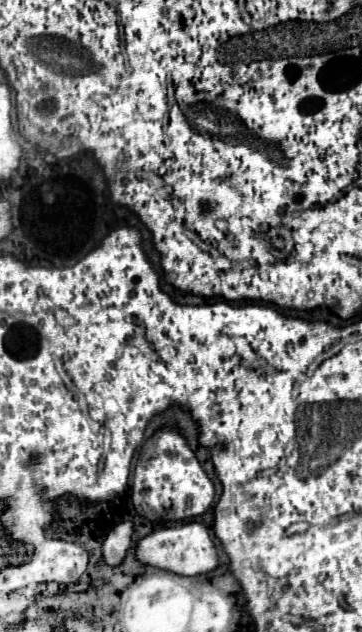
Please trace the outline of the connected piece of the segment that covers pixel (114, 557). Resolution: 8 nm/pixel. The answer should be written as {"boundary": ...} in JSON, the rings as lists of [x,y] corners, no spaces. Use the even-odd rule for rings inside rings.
{"boundary":[[[121,522],[117,524],[103,542],[103,562],[109,566],[117,566],[123,562],[127,550],[133,546],[133,524]]]}

